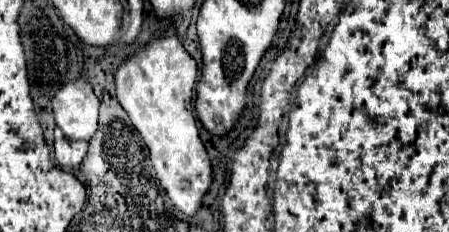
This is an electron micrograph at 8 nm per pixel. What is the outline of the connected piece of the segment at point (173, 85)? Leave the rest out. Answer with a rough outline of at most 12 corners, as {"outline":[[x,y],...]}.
{"outline":[[172,28],[116,70],[116,96],[186,216],[212,164],[192,110],[198,66]]}

